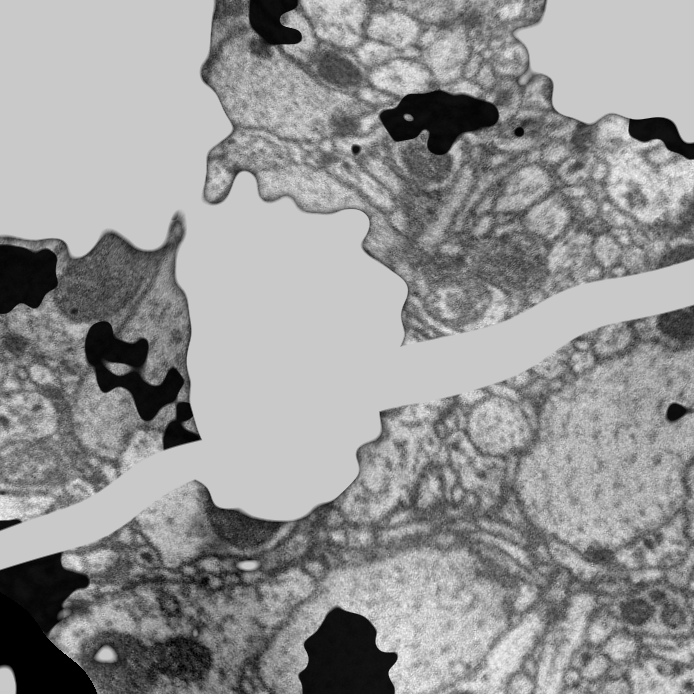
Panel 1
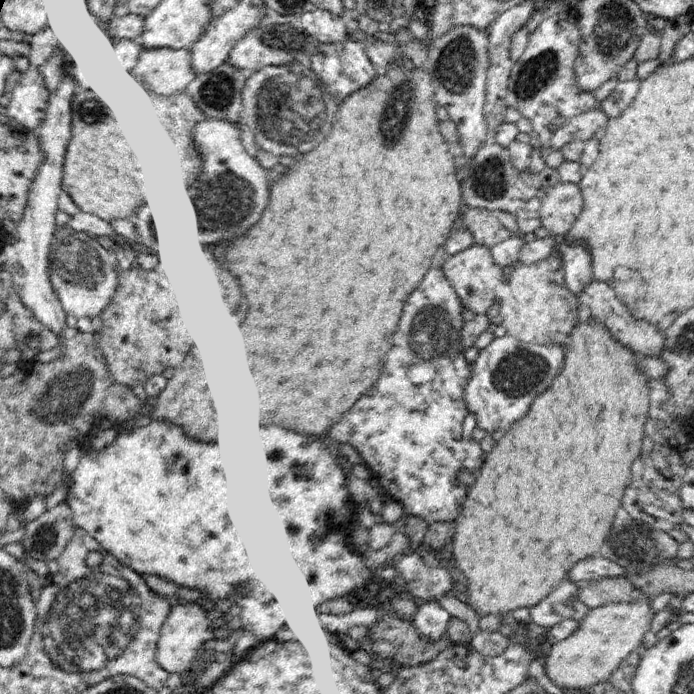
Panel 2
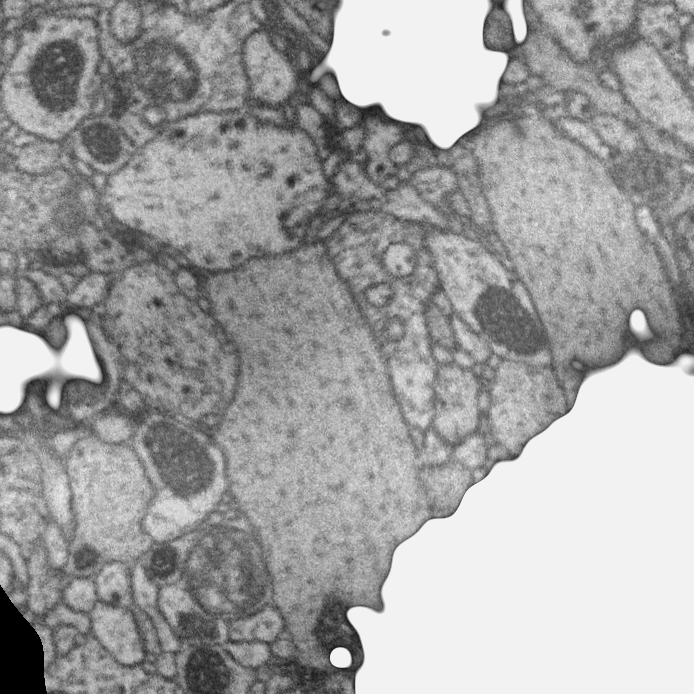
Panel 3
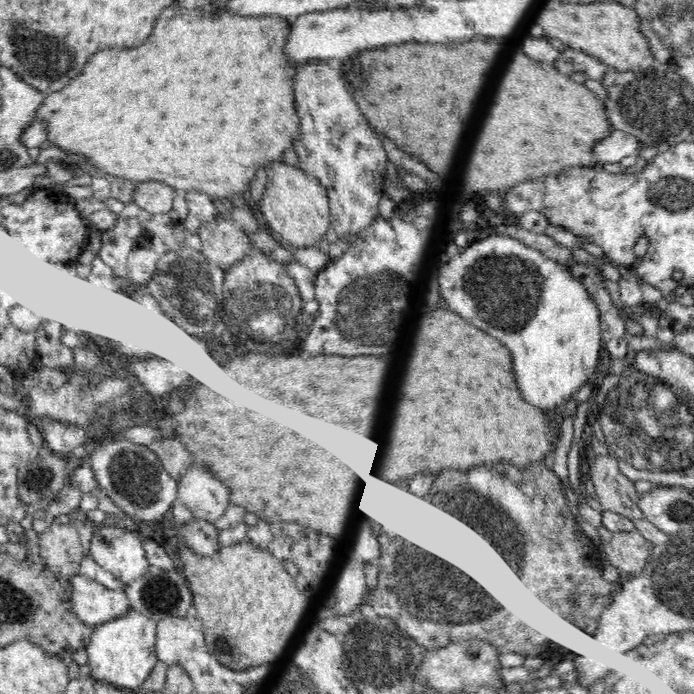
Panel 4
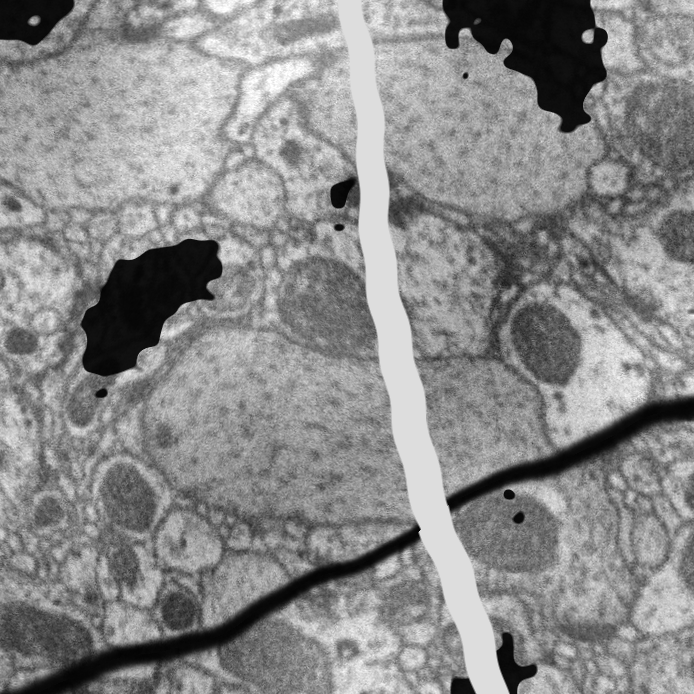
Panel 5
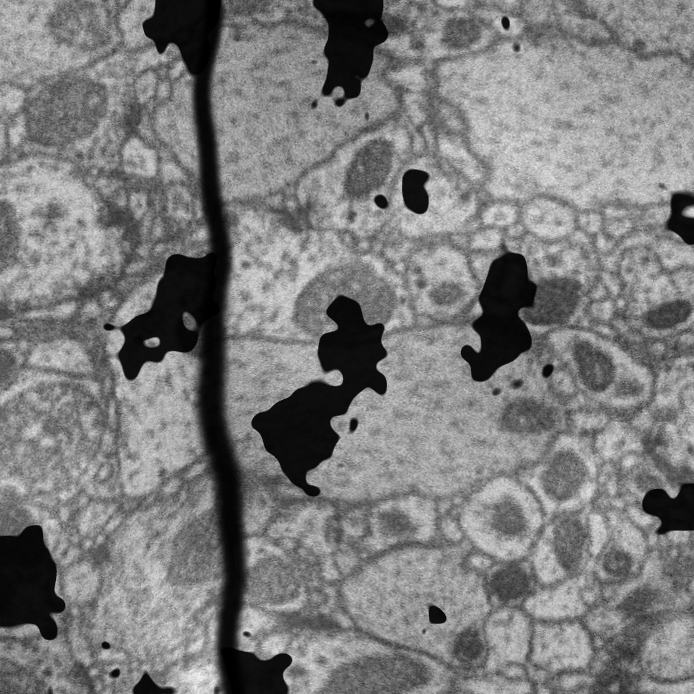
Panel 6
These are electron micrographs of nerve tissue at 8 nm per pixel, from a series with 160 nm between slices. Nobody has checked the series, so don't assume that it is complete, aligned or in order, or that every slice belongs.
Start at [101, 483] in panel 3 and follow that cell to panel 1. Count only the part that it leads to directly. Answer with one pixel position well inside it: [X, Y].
[258, 83]

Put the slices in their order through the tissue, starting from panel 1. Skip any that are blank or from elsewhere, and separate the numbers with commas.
1, 4, 5, 6, 2, 3

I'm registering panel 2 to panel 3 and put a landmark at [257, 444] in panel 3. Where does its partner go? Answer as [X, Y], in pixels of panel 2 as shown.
[293, 245]

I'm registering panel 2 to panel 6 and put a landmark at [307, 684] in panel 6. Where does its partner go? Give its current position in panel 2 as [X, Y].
[3, 201]

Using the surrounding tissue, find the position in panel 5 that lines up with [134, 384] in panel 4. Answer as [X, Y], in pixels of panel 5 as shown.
[135, 381]

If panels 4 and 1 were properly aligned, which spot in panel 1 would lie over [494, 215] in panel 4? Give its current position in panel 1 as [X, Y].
[300, 564]

